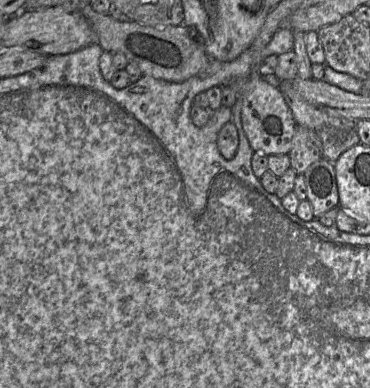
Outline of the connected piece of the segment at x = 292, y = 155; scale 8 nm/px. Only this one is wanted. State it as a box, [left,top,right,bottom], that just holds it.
[288,124,322,174]

